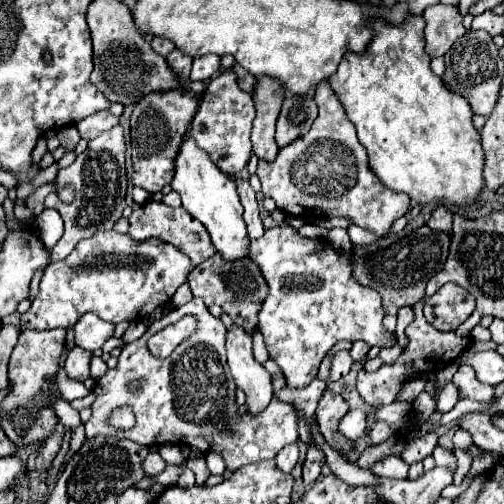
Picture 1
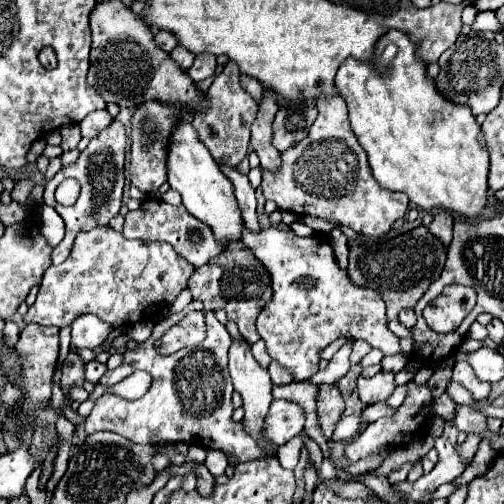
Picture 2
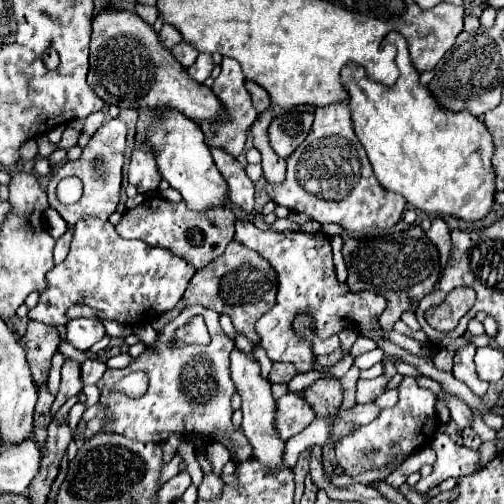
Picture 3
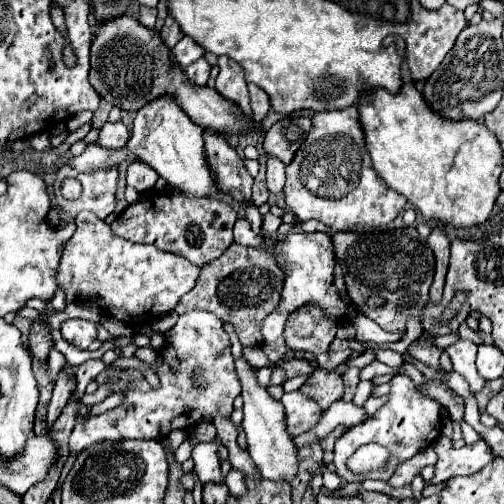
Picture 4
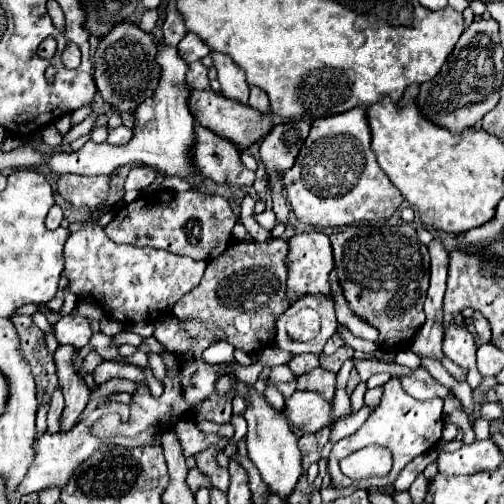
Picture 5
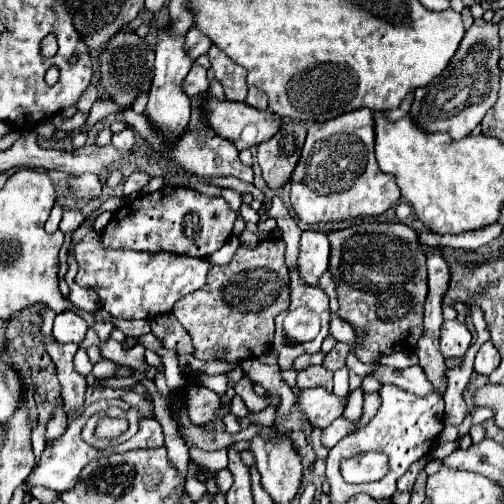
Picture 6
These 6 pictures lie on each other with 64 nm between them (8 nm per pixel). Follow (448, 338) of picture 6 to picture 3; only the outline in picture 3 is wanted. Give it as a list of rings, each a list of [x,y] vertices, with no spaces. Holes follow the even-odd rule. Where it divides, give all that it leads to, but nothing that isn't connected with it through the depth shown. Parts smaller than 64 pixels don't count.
[[[466,344],[462,348],[456,350],[454,354],[454,370],[452,374],[464,382],[476,396],[484,396],[488,390],[488,382],[480,380],[476,376],[476,366],[474,366],[474,354],[476,354],[476,346],[474,344]]]

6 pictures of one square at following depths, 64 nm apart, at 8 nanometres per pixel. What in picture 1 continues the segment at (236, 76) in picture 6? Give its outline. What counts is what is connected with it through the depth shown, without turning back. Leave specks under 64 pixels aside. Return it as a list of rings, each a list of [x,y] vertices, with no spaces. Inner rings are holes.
[[[228,68],[220,76],[212,78],[210,86],[202,94],[202,100],[196,110],[194,120],[190,124],[190,130],[192,130],[196,144],[210,154],[212,162],[224,174],[236,176],[248,164],[248,160],[252,156],[250,128],[252,128],[254,116],[256,116],[256,108],[254,108],[252,96],[238,88],[236,74],[232,68]]]

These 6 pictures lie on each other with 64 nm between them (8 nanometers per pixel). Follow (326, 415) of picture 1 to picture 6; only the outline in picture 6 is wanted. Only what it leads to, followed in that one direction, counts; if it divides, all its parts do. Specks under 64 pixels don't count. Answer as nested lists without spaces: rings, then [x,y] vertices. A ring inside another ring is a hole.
[[[310,366],[306,370],[298,370],[296,376],[298,388],[316,388],[322,386],[326,390],[332,390],[332,372],[324,366]]]

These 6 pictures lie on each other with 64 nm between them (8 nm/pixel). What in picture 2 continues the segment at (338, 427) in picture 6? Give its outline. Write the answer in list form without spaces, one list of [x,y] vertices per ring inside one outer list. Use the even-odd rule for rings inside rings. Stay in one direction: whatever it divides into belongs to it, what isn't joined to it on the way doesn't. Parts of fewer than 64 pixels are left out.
[[[406,385],[397,386],[391,396],[386,401],[386,404],[394,409],[398,408],[404,401],[407,392],[408,389],[406,388]]]

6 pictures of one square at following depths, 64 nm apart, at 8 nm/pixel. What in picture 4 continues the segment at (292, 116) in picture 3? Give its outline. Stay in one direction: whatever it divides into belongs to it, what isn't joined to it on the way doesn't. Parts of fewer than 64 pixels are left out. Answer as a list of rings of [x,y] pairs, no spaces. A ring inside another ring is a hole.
[[[288,116],[288,118],[276,122],[264,136],[264,142],[262,142],[264,154],[274,156],[274,158],[282,160],[284,164],[290,164],[292,156],[296,154],[300,144],[306,140],[310,126],[312,124],[306,116],[300,116],[300,118]]]

